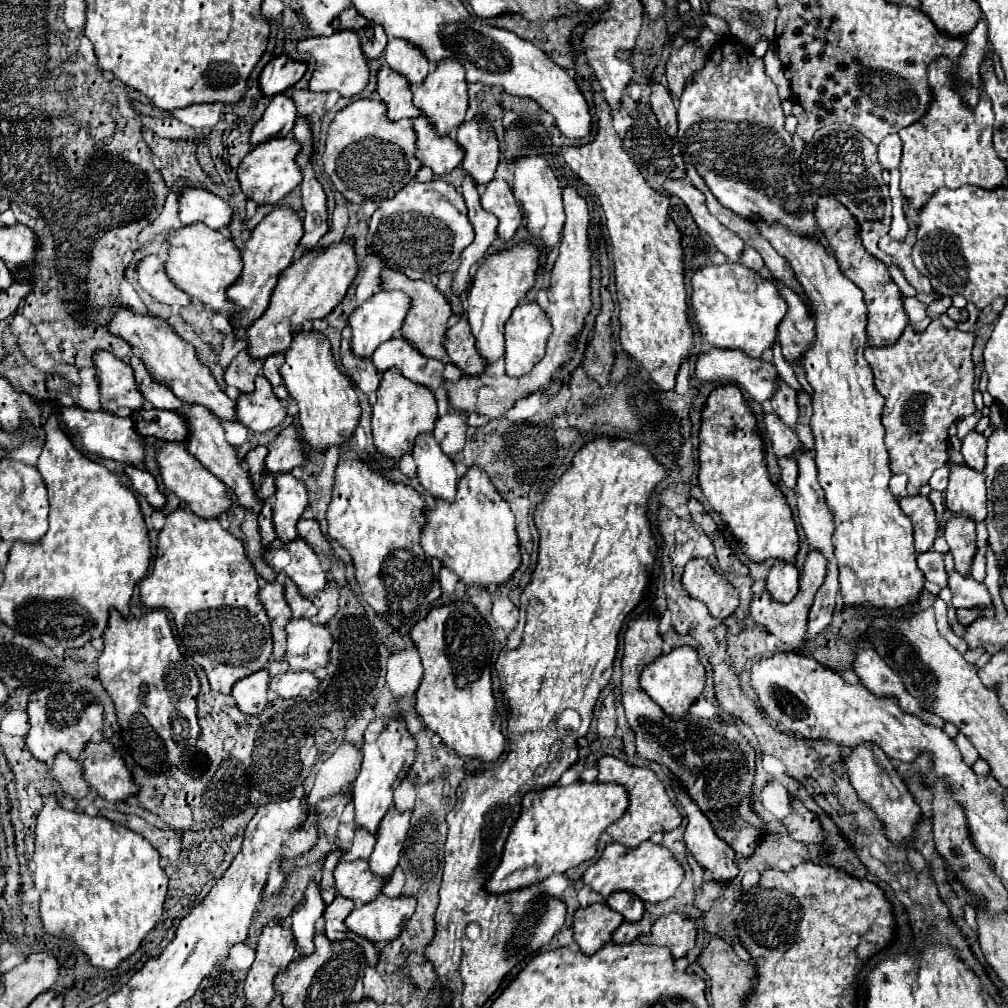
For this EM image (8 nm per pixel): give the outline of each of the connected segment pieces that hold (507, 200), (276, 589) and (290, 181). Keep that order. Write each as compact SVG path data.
M493 179L481 193L481 207L499 219L497 237L503 243L513 239L521 225L521 209L517 209L517 201L513 201L513 191L507 181Z
M269 581L259 589L257 597L269 615L273 631L273 659L279 661L285 655L285 625L291 619L291 609L283 597L283 585L279 581Z
M291 137L283 139L269 139L255 149L251 149L241 165L239 165L239 183L241 191L247 195L247 199L255 201L257 205L279 205L279 201L291 193L301 183L301 171L295 163L295 155L299 153L297 143Z

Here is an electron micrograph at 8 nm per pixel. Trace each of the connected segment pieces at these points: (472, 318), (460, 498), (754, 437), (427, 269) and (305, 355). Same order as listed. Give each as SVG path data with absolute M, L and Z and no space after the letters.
M519 243L507 251L487 255L479 265L473 285L467 293L467 321L475 337L475 347L487 365L503 359L503 325L511 317L511 311L519 305L525 293L535 285L535 271L539 267L539 251L531 243Z
M471 467L467 475L459 479L457 487L453 505L437 501L435 509L427 511L421 545L427 555L437 557L447 569L455 571L465 585L505 585L521 565L515 517L485 471Z
M737 385L713 389L701 411L697 479L709 505L729 525L731 533L741 543L741 553L747 559L755 563L763 563L765 559L783 559L773 563L765 583L775 601L789 603L799 591L799 571L793 563L789 563L795 559L799 549L799 537L783 493L769 479L755 415Z
M437 179L431 183L413 183L405 185L399 193L395 193L393 199L387 199L381 203L381 207L373 213L367 233L367 247L373 255L377 255L387 267L397 269L405 273L411 279L425 279L433 281L439 273L449 271L465 245L473 241L473 227L467 221L467 209L463 203L463 197L455 191L453 185Z
M295 331L295 341L285 351L281 377L289 395L299 405L301 437L313 449L325 453L331 447L343 447L355 433L361 421L361 405L357 391L347 375L343 375L331 355L329 339L323 333Z

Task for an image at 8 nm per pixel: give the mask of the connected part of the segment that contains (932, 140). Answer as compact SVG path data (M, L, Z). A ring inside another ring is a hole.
M979 21L977 27L965 35L965 49L957 61L949 57L937 57L927 67L929 79L929 109L913 125L903 127L899 137L903 141L901 155L901 193L911 199L913 207L925 205L929 195L939 187L957 189L963 185L977 185L983 189L993 189L1005 179L1005 163L997 157L993 149L993 109L991 99L985 95L985 83L981 79L981 63L987 53L987 23ZM957 81L965 87L981 89L981 99L975 107L965 105Z

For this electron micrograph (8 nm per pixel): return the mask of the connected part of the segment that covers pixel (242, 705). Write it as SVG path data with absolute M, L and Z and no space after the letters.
M265 669L239 679L231 689L231 695L237 701L237 707L249 715L261 713L269 703L267 683L269 683L269 675Z

